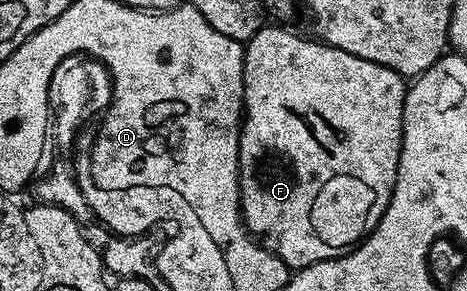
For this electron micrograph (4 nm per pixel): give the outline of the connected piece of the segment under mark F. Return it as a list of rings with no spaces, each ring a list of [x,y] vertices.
[[[265,25],[261,27],[259,33],[248,40],[244,49],[244,110],[242,112],[242,122],[240,124],[240,209],[244,226],[248,228],[248,234],[268,251],[273,251],[277,257],[287,265],[289,269],[299,269],[309,267],[318,261],[327,259],[337,259],[339,255],[346,255],[353,247],[361,241],[367,239],[368,234],[376,228],[378,221],[383,217],[384,211],[388,207],[388,202],[392,196],[392,190],[396,184],[396,174],[400,164],[400,146],[404,140],[404,96],[406,94],[406,79],[394,69],[386,69],[374,61],[366,61],[362,57],[354,57],[354,53],[346,53],[342,49],[334,49],[328,43],[322,43],[315,38],[303,39],[300,35],[295,35],[292,31],[287,31],[284,25]]]

